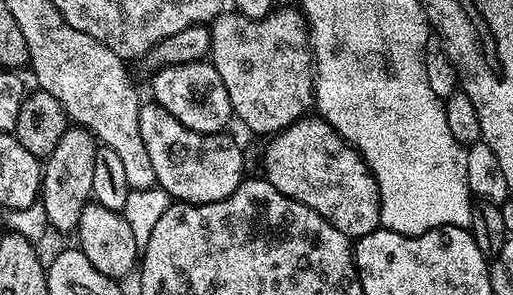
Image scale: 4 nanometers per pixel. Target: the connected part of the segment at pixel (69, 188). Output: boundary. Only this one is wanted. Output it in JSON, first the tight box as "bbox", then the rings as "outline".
{"bbox":[38,128,97,231],"outline":[[[69,128],[58,145],[42,162],[42,185],[38,202],[46,210],[46,220],[53,231],[72,230],[79,227],[82,212],[92,197],[94,188],[94,156],[97,141],[89,130]]]}

